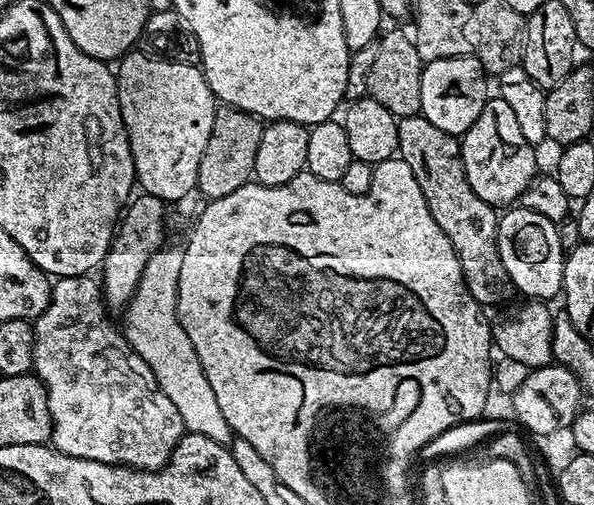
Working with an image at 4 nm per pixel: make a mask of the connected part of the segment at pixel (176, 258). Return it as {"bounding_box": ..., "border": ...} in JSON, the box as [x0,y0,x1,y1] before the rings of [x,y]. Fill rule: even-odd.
{"bounding_box":[124,248,232,447],"border":[[[163,248],[151,256],[144,272],[138,276],[134,295],[126,304],[124,333],[140,360],[144,360],[148,368],[152,368],[152,376],[156,376],[156,384],[160,384],[164,396],[168,396],[176,412],[180,412],[183,431],[208,436],[208,440],[216,440],[216,444],[229,447],[232,431],[228,420],[224,420],[220,412],[220,404],[216,401],[212,387],[208,385],[208,376],[204,376],[204,368],[200,368],[200,356],[196,356],[196,348],[192,348],[192,340],[188,340],[188,332],[180,328],[180,264],[184,264],[184,256],[178,248]]]}

